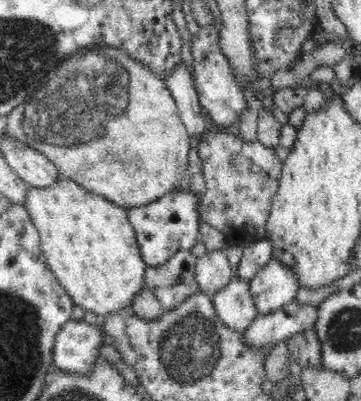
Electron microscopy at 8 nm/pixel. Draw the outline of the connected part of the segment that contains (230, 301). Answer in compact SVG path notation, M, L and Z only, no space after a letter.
M234 278L224 290L216 292L211 297L218 318L228 328L238 332L244 332L245 328L250 326L250 323L259 315L255 309L253 300L252 293L250 293L250 282L237 278Z

